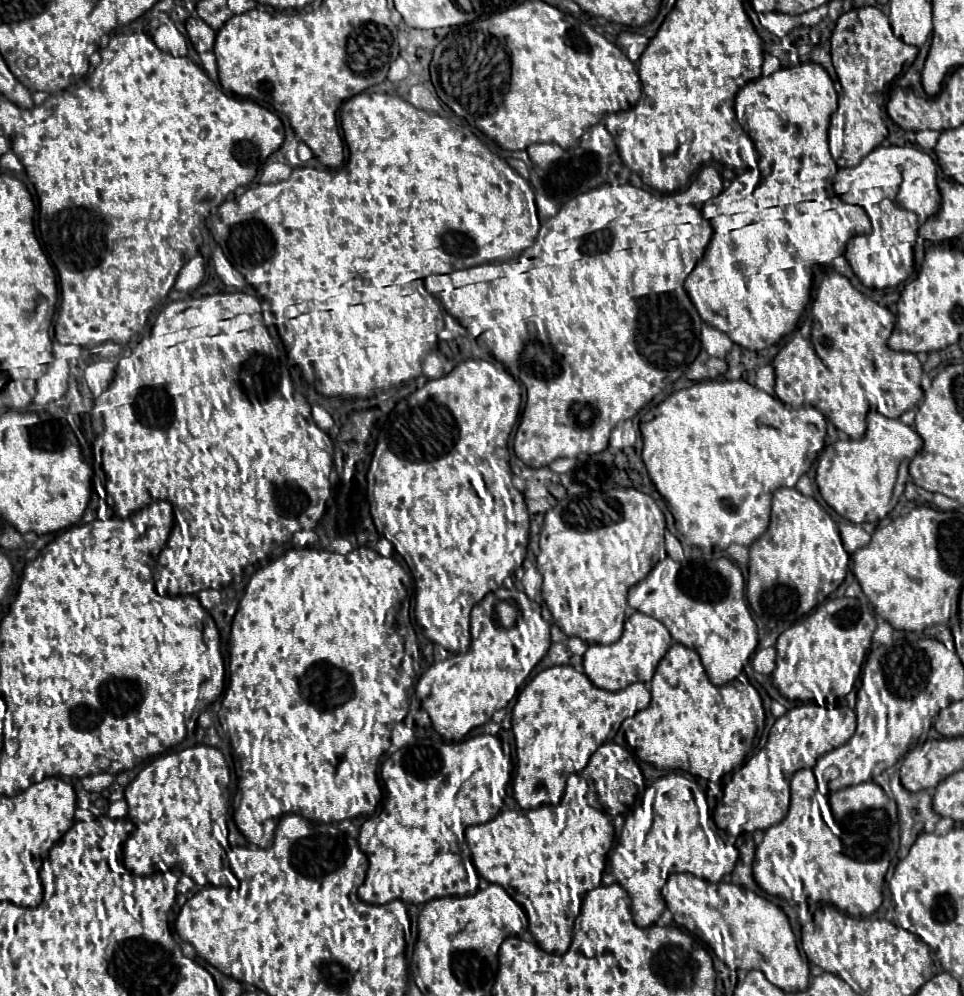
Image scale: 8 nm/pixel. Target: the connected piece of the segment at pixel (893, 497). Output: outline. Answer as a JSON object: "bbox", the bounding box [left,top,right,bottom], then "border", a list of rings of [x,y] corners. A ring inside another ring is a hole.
{"bbox":[817,412,923,524],"border":[[[879,412],[867,414],[867,432],[861,440],[837,440],[831,446],[825,446],[819,464],[817,464],[817,486],[823,500],[843,518],[863,524],[863,522],[879,522],[883,520],[897,504],[899,496],[905,490],[905,482],[909,478],[909,464],[915,454],[923,448],[921,436],[907,424],[899,420],[891,420],[881,416]]]}

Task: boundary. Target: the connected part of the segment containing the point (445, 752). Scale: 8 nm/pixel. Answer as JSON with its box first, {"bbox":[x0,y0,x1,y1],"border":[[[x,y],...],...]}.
{"bbox":[357,734,514,904],"border":[[[483,734],[483,736],[470,737],[469,740],[461,740],[461,742],[443,742],[443,740],[429,740],[427,738],[427,740],[419,740],[413,746],[405,746],[405,748],[397,750],[395,754],[391,754],[383,762],[383,766],[381,766],[381,778],[383,778],[383,784],[385,784],[385,790],[387,790],[387,798],[385,798],[385,804],[383,804],[383,810],[381,810],[379,816],[372,816],[370,820],[367,820],[361,826],[361,832],[359,832],[359,846],[361,846],[361,850],[369,858],[369,872],[367,872],[365,884],[362,884],[357,892],[363,902],[369,902],[369,904],[387,904],[391,900],[403,900],[403,902],[409,900],[413,904],[423,904],[423,902],[429,902],[429,900],[441,898],[441,896],[465,896],[474,894],[477,891],[480,882],[478,871],[476,871],[477,869],[473,864],[472,858],[469,858],[471,856],[462,853],[459,847],[464,843],[464,832],[468,826],[489,822],[503,808],[503,798],[505,798],[507,784],[511,782],[511,772],[514,771],[514,764],[511,762],[511,758],[503,752],[501,740],[514,739],[511,734],[507,735],[505,739],[499,735],[489,736],[489,734]]]}

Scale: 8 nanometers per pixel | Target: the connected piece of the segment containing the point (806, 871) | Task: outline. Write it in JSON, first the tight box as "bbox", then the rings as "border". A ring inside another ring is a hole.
{"bbox":[755,772,899,916],"border":[[[797,772],[793,776],[791,808],[783,822],[765,830],[765,838],[755,852],[755,882],[767,894],[807,904],[811,913],[822,904],[830,904],[849,916],[869,916],[882,904],[891,840],[887,836],[865,836],[865,832],[877,832],[889,820],[899,824],[897,806],[874,778],[825,795],[815,790],[817,778],[813,772]],[[843,832],[857,832],[857,836],[842,836]],[[843,848],[845,854],[853,856],[851,860],[843,854]]]}

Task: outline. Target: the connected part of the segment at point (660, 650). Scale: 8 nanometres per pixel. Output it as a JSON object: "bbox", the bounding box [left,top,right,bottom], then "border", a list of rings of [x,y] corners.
{"bbox":[583,612,673,690],"border":[[[633,612],[629,620],[625,620],[623,636],[615,644],[593,644],[583,654],[583,666],[589,680],[603,690],[621,690],[627,688],[633,682],[649,682],[655,674],[655,668],[659,660],[665,656],[665,652],[671,648],[673,638],[669,630],[655,618]]]}

